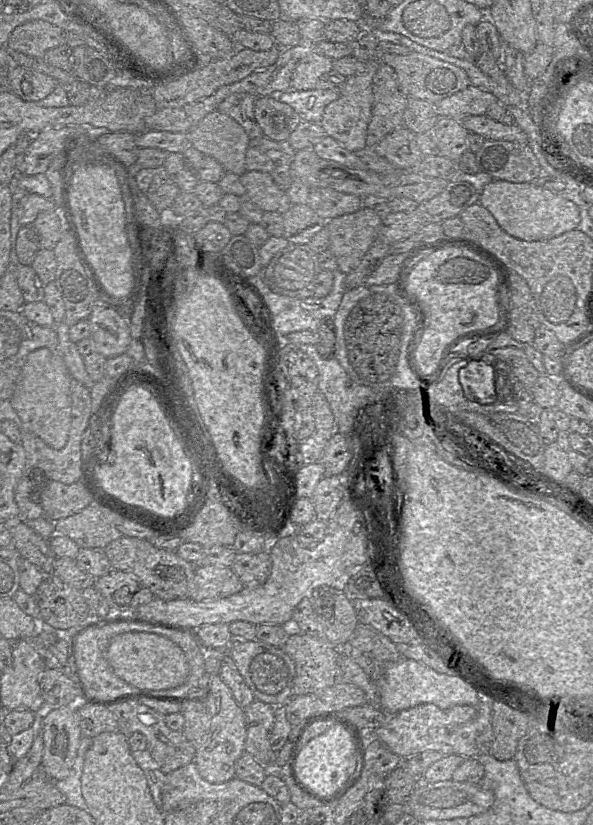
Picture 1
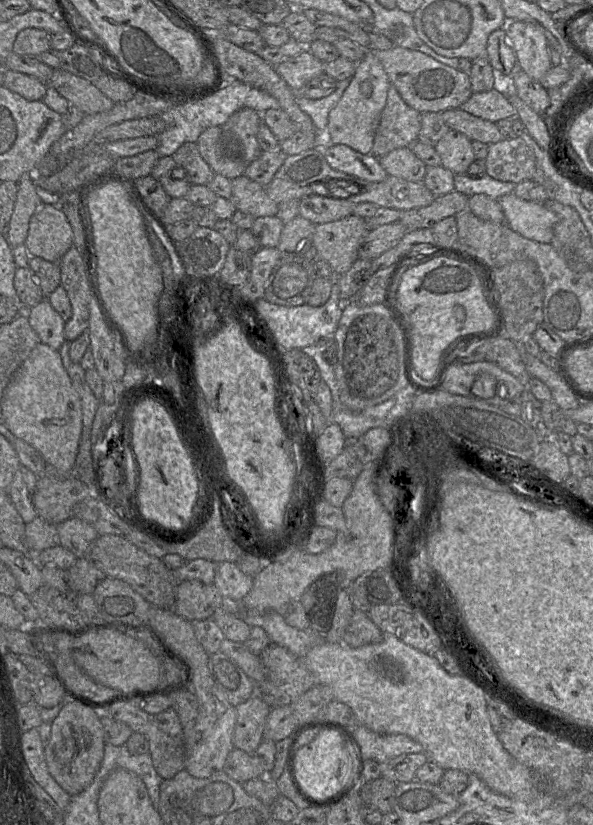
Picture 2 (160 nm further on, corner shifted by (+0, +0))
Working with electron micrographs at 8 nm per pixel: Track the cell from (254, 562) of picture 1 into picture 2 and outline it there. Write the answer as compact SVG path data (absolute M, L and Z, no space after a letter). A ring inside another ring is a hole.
M236 562L218 563L214 585L228 604L239 604L253 587L254 576L245 574Z

